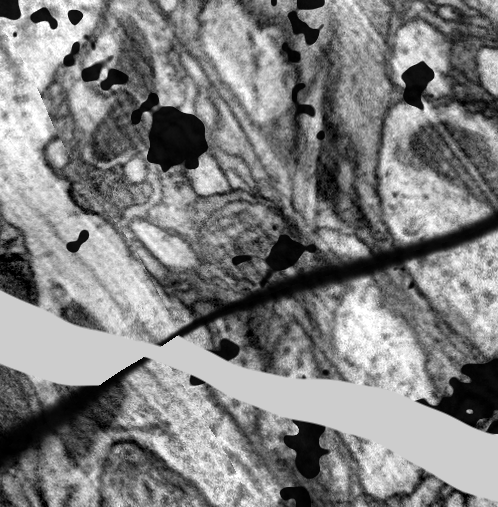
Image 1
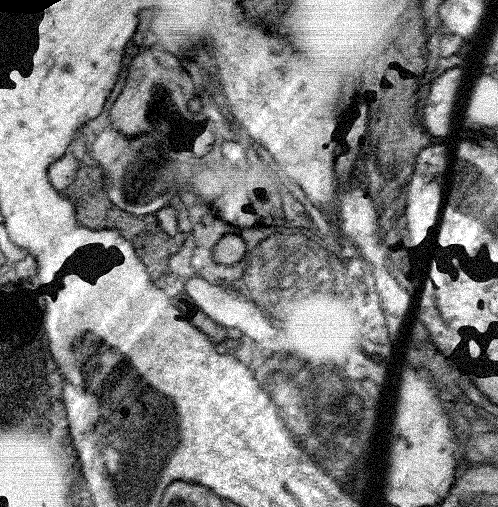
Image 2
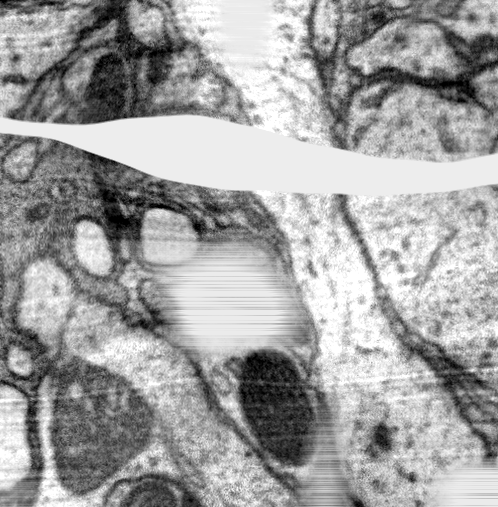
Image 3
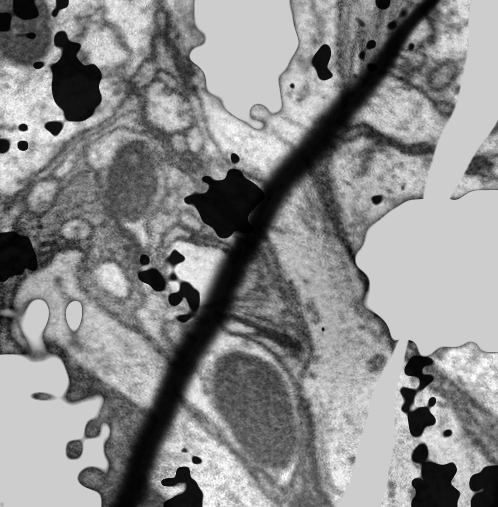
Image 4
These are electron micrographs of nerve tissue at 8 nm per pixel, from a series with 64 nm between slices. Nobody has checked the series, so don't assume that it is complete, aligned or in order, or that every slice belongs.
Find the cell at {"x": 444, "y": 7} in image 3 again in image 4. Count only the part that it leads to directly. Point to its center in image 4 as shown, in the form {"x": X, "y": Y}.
{"x": 440, "y": 80}

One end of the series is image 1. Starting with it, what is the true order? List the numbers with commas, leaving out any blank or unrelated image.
1, 2, 4, 3

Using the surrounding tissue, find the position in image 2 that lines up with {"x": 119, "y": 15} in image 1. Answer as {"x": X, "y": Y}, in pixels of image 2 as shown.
{"x": 141, "y": 68}

